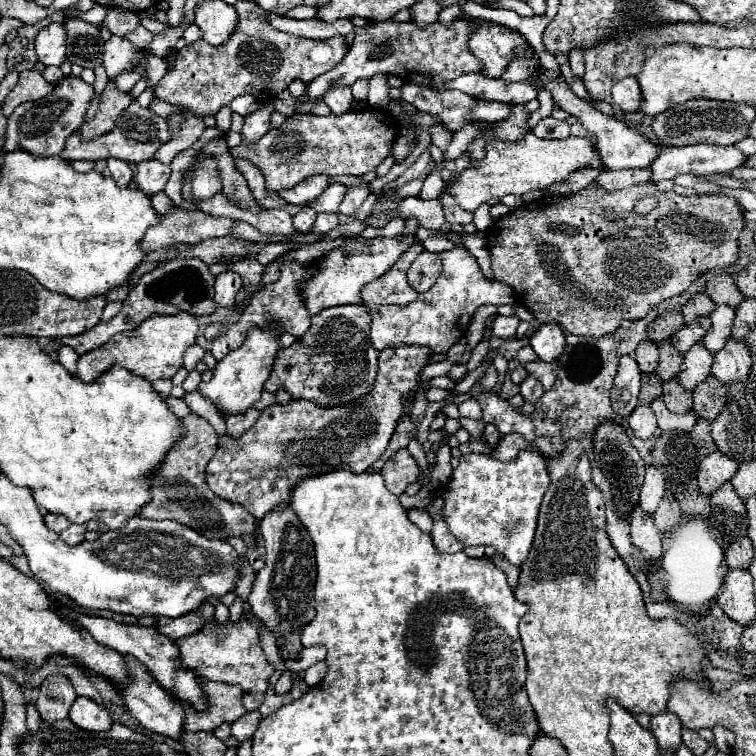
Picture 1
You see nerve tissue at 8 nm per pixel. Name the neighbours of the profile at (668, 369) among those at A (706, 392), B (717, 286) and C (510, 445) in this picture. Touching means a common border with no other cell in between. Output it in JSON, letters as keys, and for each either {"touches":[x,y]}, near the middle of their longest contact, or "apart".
{"A":"apart","B":"apart","C":"apart"}

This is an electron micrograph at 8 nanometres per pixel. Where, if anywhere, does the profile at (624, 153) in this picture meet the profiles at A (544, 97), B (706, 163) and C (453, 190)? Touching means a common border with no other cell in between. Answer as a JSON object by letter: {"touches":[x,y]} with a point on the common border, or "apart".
{"A":{"touches":[551,94]},"B":{"touches":[654,157]},"C":{"touches":[598,156]}}

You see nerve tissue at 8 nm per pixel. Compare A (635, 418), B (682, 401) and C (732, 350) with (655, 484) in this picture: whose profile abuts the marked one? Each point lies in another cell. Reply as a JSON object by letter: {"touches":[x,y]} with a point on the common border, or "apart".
{"A":"apart","B":"apart","C":"apart"}

